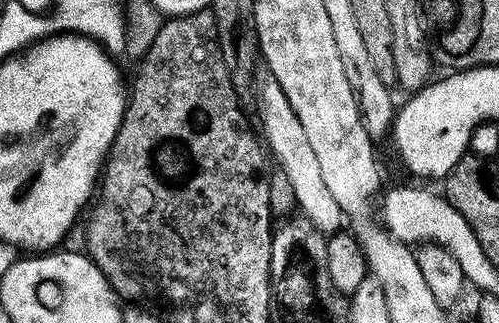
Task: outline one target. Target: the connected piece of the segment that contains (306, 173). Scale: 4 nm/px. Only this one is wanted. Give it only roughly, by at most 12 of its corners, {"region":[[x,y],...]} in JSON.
{"region":[[268,69],[255,75],[261,127],[300,214],[320,231],[343,216],[291,101]]}

